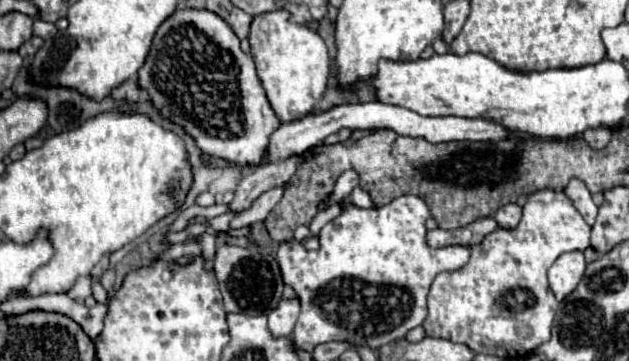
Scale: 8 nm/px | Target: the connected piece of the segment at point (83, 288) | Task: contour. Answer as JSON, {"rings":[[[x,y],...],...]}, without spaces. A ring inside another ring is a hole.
{"rings":[[[82,275],[82,277],[78,277],[78,281],[74,283],[74,287],[66,295],[70,295],[70,299],[74,299],[78,303],[84,303],[84,299],[92,295],[92,283],[98,283],[98,281],[100,281],[98,277]]]}

